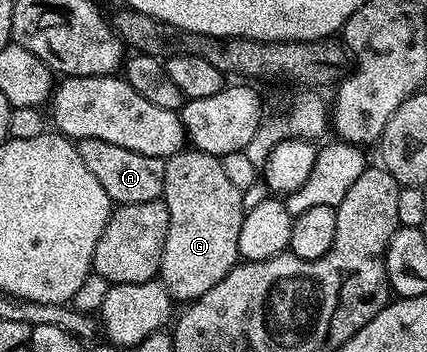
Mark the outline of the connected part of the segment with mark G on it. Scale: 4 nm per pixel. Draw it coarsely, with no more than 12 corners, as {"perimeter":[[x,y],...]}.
{"perimeter":[[218,156],[165,160],[159,282],[188,304],[239,262],[243,192]]}

